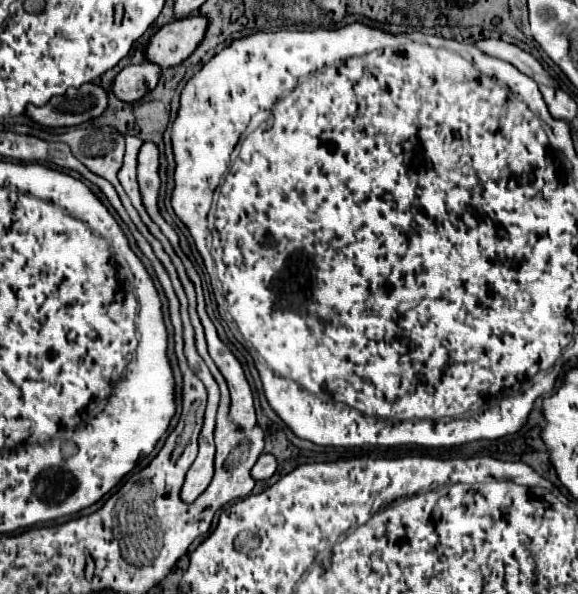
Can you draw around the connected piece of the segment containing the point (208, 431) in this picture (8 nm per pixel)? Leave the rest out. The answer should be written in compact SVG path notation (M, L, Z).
M212 376L202 378L202 382L208 388L208 408L204 416L204 426L200 432L200 452L198 458L194 460L192 468L186 474L186 482L182 488L182 500L184 502L194 502L212 482L214 476L214 428L216 428L216 412L218 412L218 402L220 402L220 390L218 384Z

